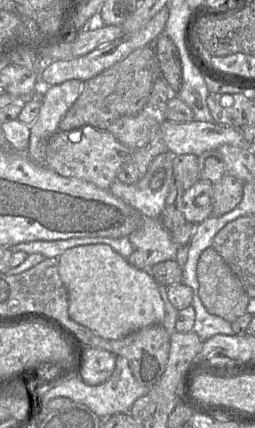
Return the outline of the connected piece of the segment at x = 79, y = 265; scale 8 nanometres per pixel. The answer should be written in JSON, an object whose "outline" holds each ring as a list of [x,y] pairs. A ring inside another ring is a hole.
{"outline":[[[82,245],[58,258],[59,276],[68,293],[69,316],[104,339],[122,339],[152,324],[162,324],[165,306],[153,276],[129,264],[109,245]]]}

